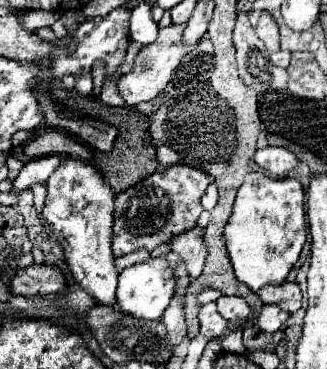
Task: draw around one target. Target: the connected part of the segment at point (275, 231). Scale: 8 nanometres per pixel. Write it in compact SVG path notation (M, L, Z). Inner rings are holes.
M261 172L245 176L237 192L233 214L225 228L225 242L229 250L235 276L257 292L265 284L279 284L287 278L297 262L307 238L305 222L305 190L295 178L269 178Z

